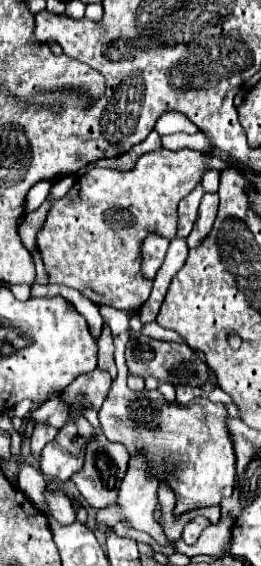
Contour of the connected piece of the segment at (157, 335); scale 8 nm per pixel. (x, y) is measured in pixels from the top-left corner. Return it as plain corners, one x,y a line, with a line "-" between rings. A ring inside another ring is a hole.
156,321
145,324
143,329
139,332
133,330
130,331
130,340
132,340
132,338
140,338
140,336
148,336
149,338
154,338
157,340
173,341
186,344
181,336
174,331
165,330

